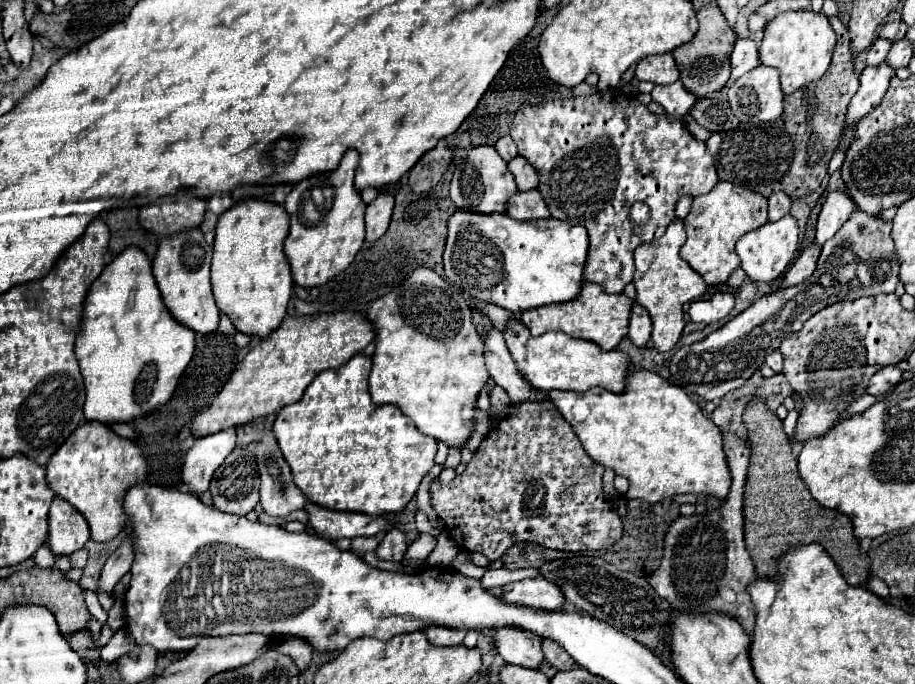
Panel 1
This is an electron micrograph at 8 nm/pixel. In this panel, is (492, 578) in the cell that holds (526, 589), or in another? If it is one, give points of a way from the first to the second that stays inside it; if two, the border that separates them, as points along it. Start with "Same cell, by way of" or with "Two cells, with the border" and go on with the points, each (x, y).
Two cells, with the border (503, 587), (514, 581), (533, 579), (539, 577), (540, 575)

